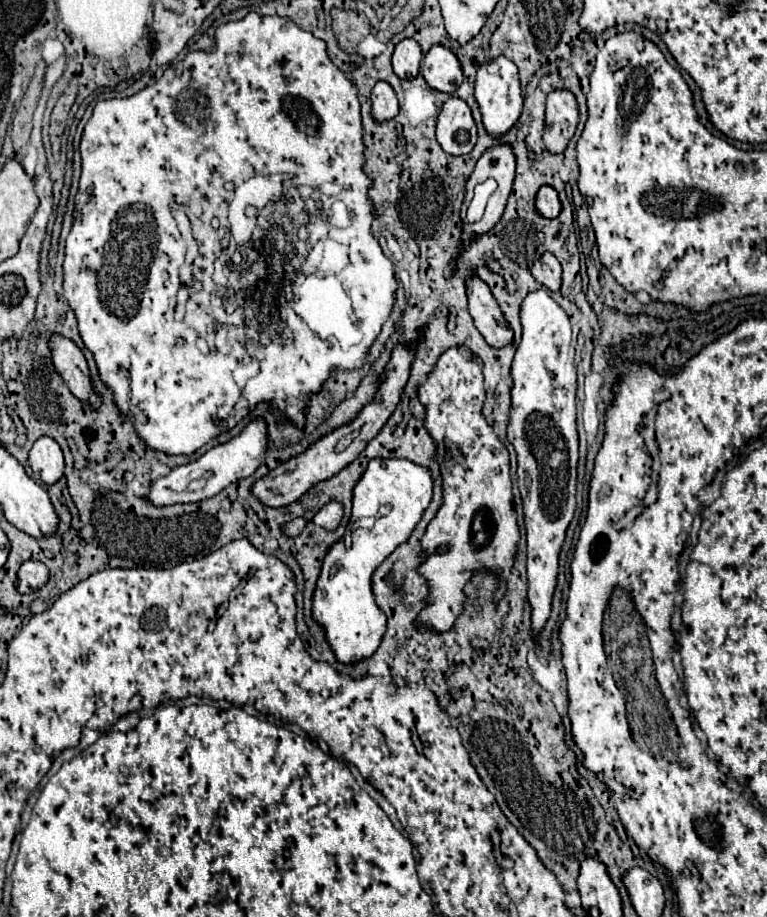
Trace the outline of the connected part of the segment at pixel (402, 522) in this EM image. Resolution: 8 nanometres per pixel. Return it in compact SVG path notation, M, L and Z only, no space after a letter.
M374 459L366 467L366 473L354 487L354 515L376 515L380 505L390 505L388 523L374 525L372 529L356 529L352 533L352 545L346 547L338 541L330 547L324 559L318 587L314 591L314 619L324 627L326 639L332 645L338 661L352 663L370 657L386 631L386 615L374 605L370 589L374 569L404 543L414 527L420 523L424 511L432 501L432 471L416 465L408 459Z

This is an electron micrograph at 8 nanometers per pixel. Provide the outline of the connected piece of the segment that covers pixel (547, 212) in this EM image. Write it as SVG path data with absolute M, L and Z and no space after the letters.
M544 185L540 187L538 195L536 195L536 209L542 217L548 217L548 219L554 219L560 215L562 211L562 205L560 205L560 199L558 199L558 193L556 189Z

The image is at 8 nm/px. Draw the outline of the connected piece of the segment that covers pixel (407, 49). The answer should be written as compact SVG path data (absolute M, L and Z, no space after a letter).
M404 39L396 45L392 55L392 67L400 79L414 79L420 73L420 61L422 49L414 39Z

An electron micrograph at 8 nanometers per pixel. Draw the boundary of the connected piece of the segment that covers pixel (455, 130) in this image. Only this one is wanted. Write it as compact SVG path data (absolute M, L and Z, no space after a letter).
M450 97L438 115L436 137L442 149L450 155L466 155L476 145L476 123L466 101Z

